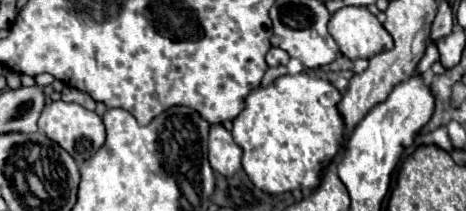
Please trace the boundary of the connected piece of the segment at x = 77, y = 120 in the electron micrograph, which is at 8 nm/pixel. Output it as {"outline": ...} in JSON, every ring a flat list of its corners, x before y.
{"outline":[[58,100,58,102,52,102,52,104,44,106,44,110,40,114,40,120,38,120,38,128,50,140,58,142,78,164,92,158,106,142,104,120,96,112,90,112,90,110,82,108,80,104,70,104,70,102,64,102,64,100]]}

